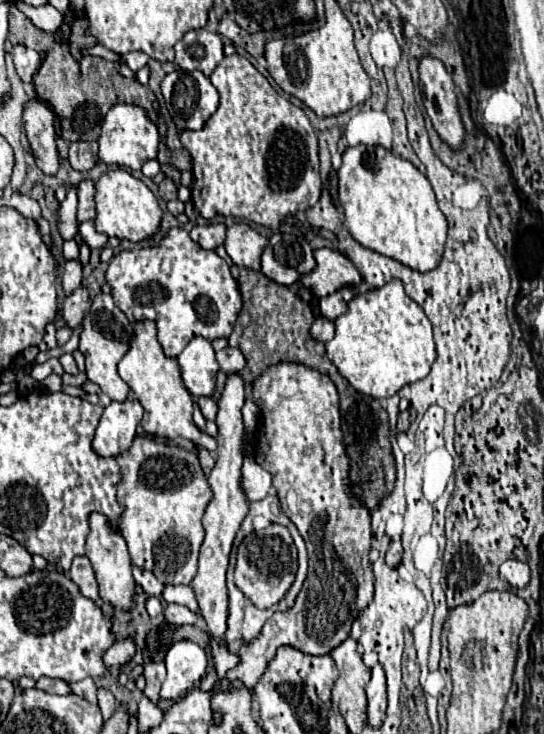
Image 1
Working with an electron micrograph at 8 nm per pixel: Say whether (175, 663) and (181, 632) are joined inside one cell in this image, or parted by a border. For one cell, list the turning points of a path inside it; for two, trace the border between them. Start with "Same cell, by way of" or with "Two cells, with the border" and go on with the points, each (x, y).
Two cells, with the border (176, 642), (181, 640), (188, 640), (202, 647), (208, 659), (207, 673)

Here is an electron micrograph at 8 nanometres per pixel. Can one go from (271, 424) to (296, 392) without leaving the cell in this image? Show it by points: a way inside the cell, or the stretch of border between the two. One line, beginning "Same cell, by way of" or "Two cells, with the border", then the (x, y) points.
Same cell, by way of (281, 408)

